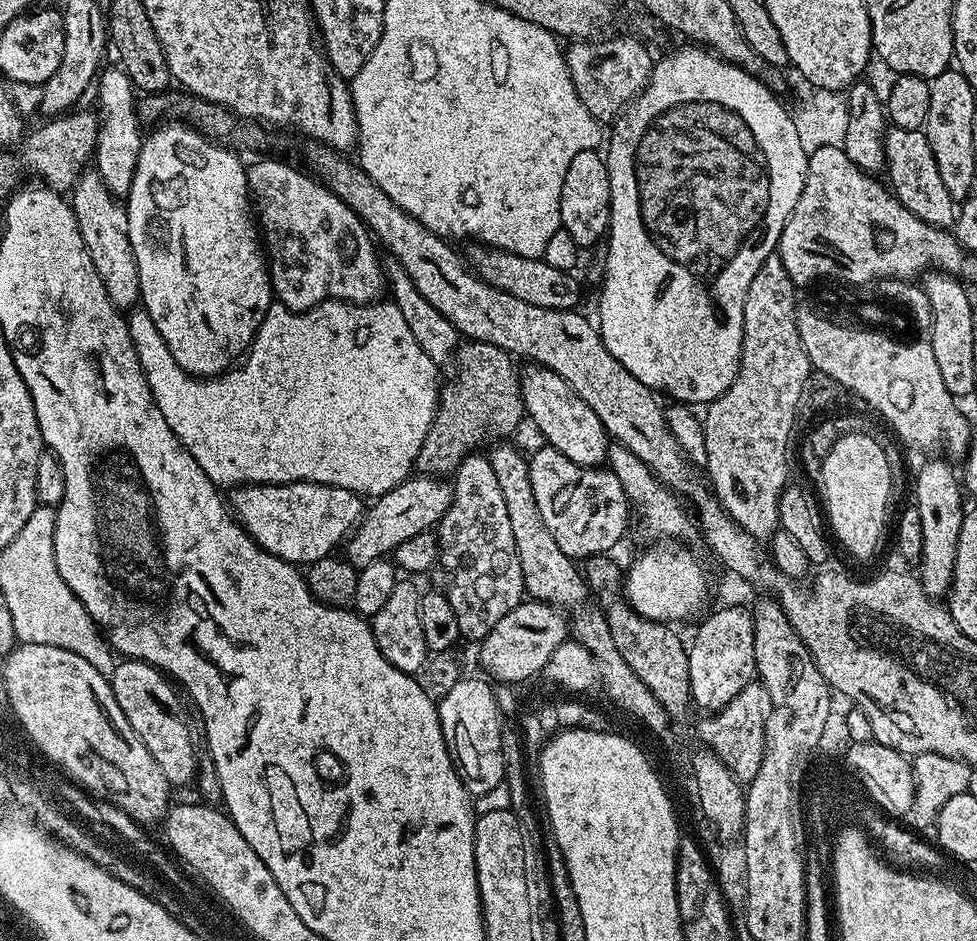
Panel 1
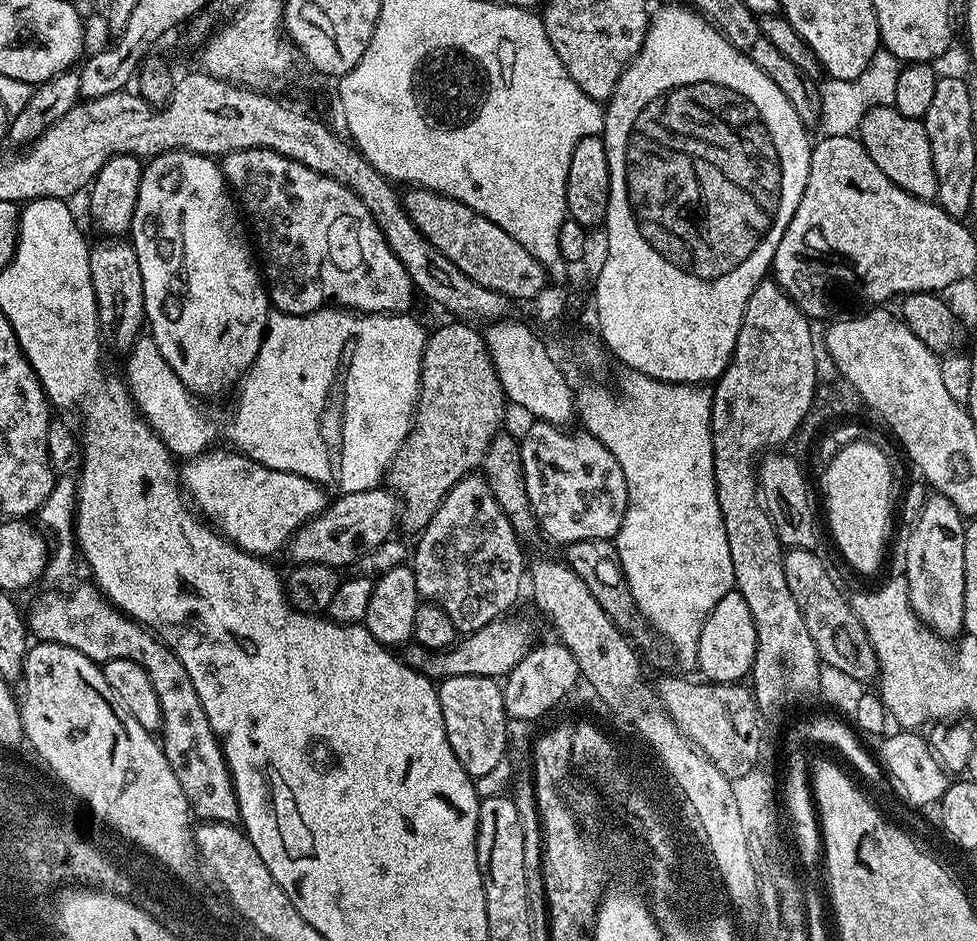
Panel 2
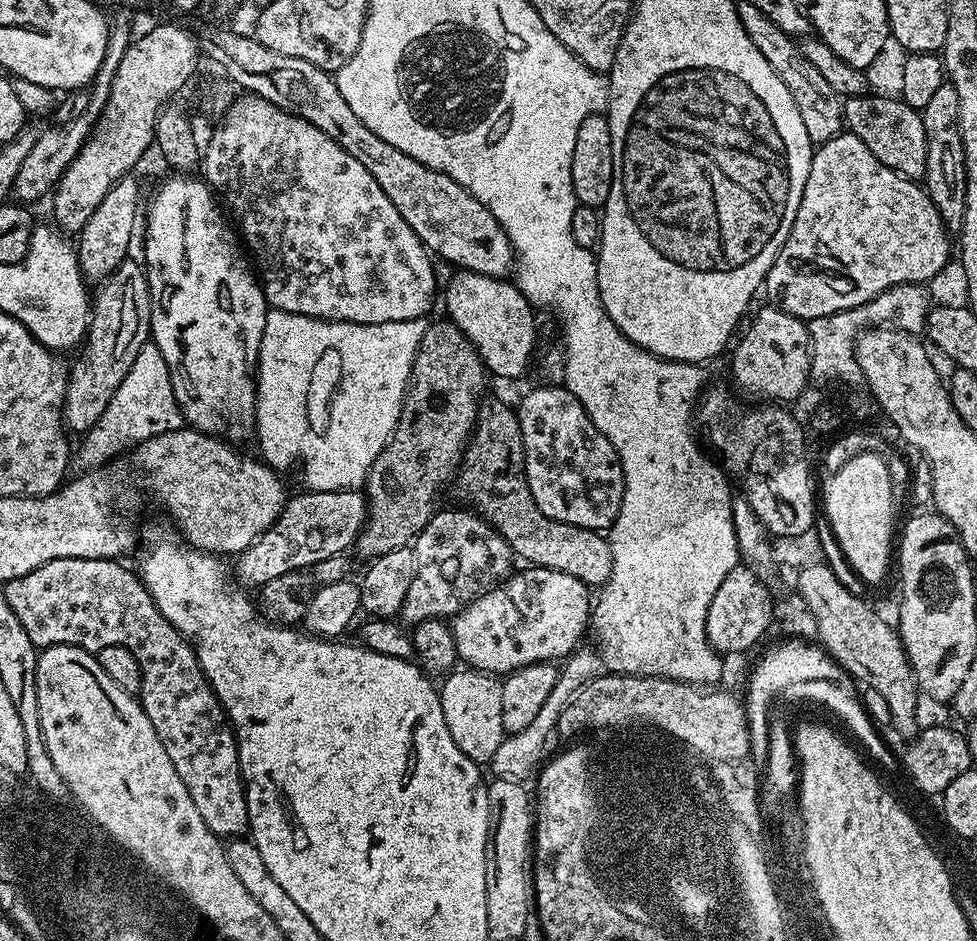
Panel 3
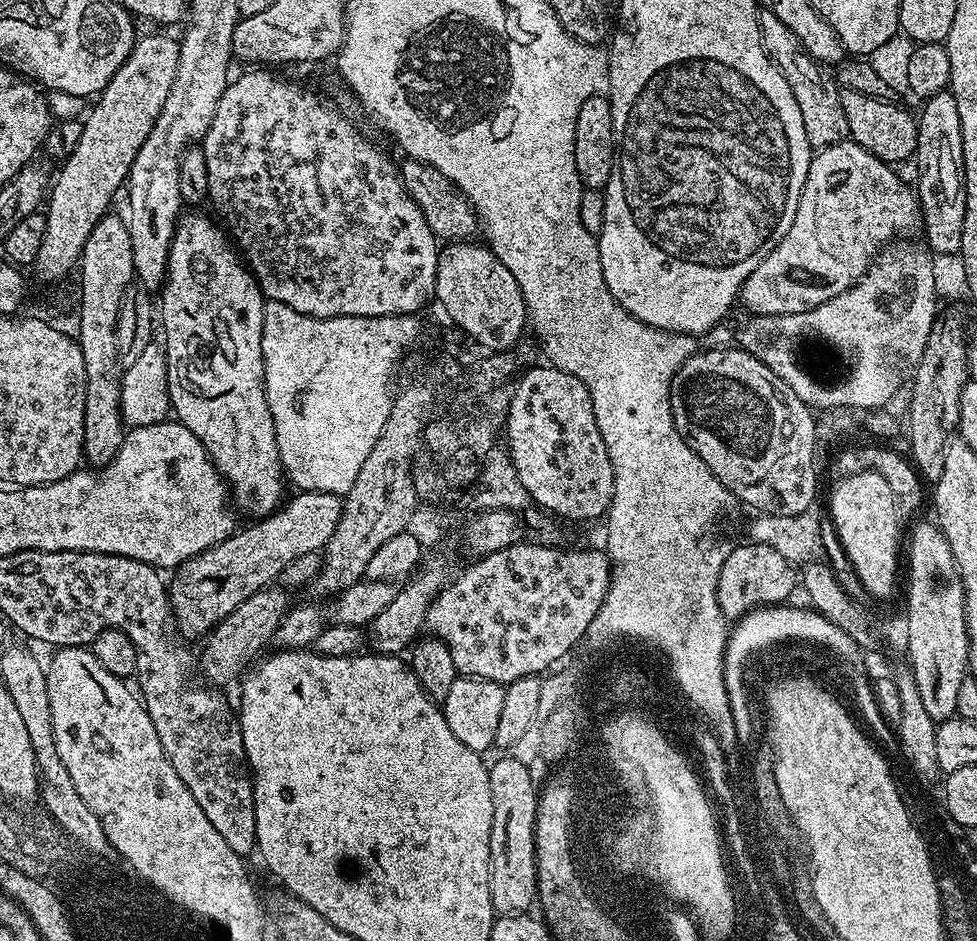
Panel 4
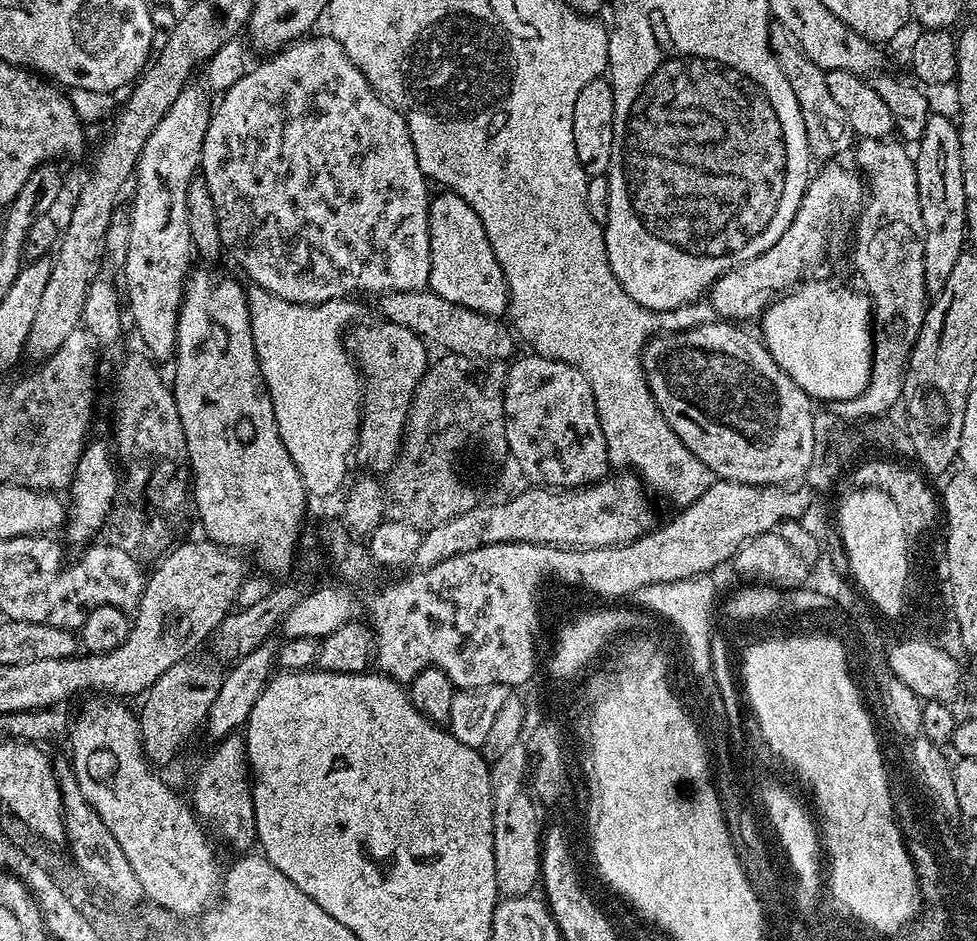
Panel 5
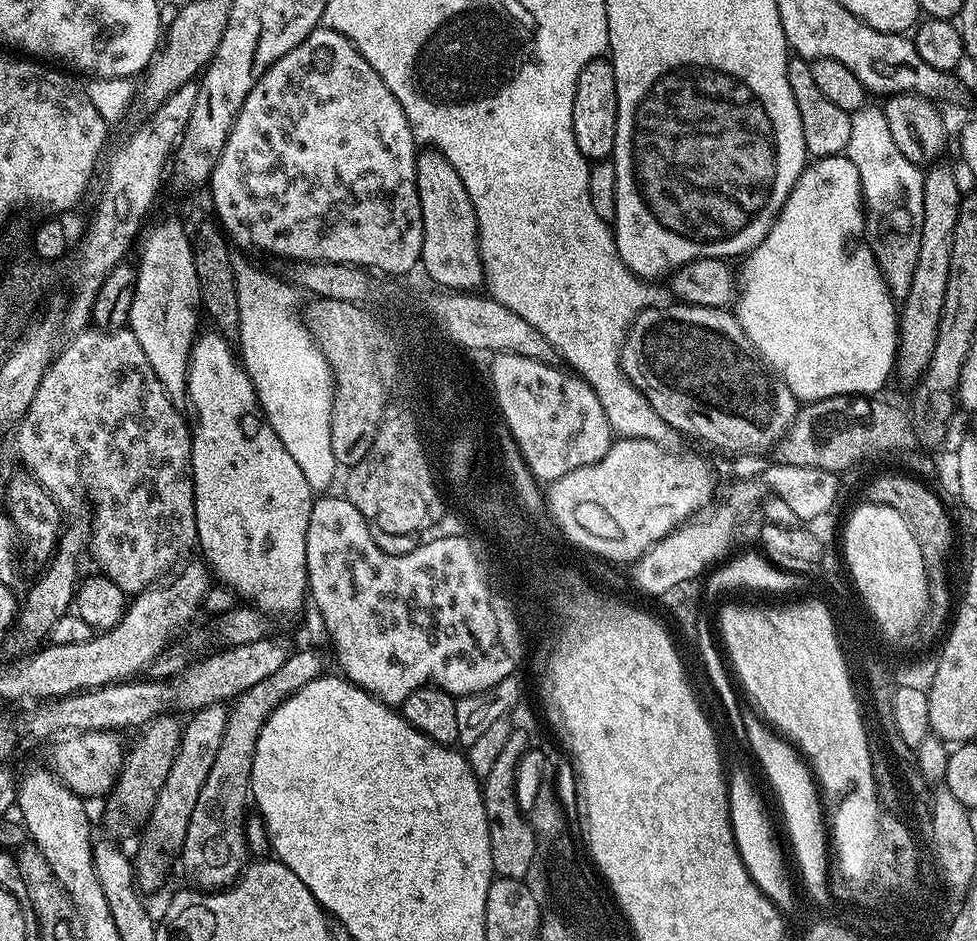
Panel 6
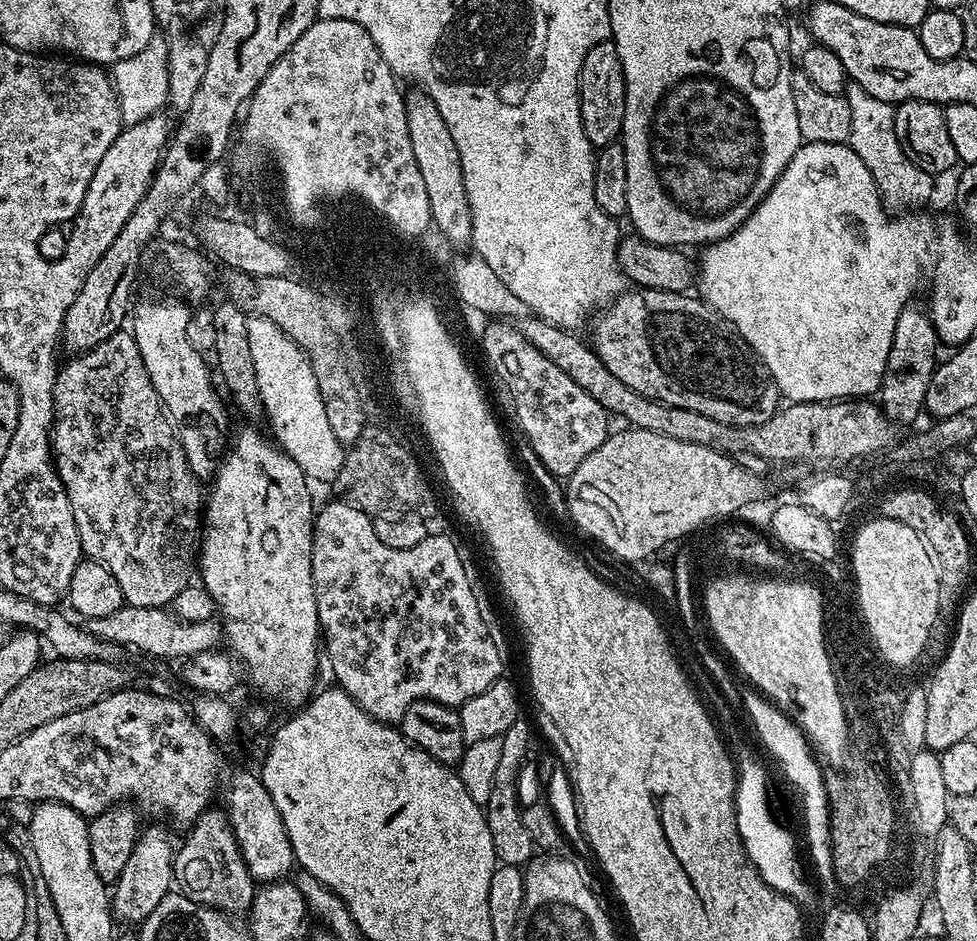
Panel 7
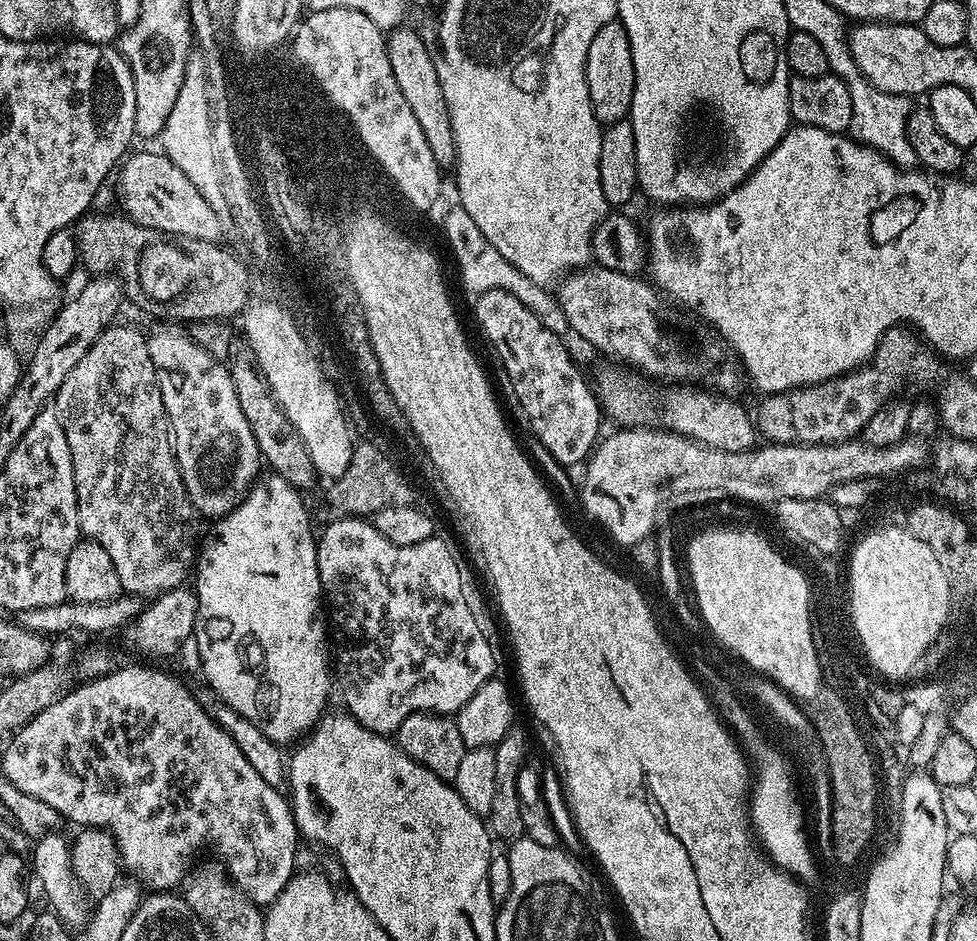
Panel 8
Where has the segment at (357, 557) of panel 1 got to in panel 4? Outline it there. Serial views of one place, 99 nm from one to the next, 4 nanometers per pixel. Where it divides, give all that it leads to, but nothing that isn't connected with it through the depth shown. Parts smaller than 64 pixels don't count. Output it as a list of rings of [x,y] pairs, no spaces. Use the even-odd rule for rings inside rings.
[[[297,491],[295,495],[279,510],[257,519],[249,528],[241,527],[230,538],[185,560],[175,569],[173,576],[176,577],[172,584],[170,580],[166,591],[170,612],[181,637],[203,637],[238,606],[242,606],[246,598],[279,581],[282,570],[290,566],[291,560],[323,549],[330,534],[334,534],[344,509],[341,497],[329,492]]]

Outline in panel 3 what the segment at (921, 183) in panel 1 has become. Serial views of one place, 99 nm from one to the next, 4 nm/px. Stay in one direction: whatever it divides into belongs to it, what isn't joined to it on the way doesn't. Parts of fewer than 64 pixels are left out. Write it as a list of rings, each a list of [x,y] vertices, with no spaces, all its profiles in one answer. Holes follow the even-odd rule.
[[[875,94],[850,96],[843,101],[844,122],[847,131],[868,147],[870,154],[878,158],[890,170],[900,173],[907,180],[924,179],[926,166],[926,130],[924,117],[917,109],[894,97]]]

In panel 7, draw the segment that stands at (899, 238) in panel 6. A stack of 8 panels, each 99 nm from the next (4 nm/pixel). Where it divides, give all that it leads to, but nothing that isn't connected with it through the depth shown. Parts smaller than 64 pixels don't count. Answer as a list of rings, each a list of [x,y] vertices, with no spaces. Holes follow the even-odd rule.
[[[853,83],[847,85],[846,99],[850,106],[850,134],[846,143],[866,162],[866,170],[870,170],[881,200],[892,210],[912,210],[923,205],[920,203],[932,196],[934,177],[926,170],[918,170],[918,166],[906,158],[898,134],[894,134],[895,107],[882,102],[882,98],[874,98],[874,94],[866,94],[862,86]]]

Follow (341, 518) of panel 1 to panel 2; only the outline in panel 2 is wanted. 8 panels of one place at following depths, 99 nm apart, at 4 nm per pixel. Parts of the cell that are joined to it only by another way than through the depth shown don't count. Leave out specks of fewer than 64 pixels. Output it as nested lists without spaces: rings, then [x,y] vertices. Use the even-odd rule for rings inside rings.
[[[209,450],[183,461],[182,487],[199,515],[243,552],[271,557],[271,552],[279,548],[281,551],[307,520],[313,520],[324,511],[325,489],[310,478],[267,468],[235,450],[216,451]]]

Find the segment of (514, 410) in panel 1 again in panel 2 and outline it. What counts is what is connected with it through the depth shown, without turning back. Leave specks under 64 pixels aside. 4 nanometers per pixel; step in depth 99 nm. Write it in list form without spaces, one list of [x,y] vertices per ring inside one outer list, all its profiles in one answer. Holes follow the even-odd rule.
[[[468,322],[452,323],[456,324],[444,324],[427,333],[420,367],[420,397],[416,400],[412,429],[402,442],[398,454],[394,454],[386,477],[387,487],[397,493],[402,501],[399,523],[406,531],[414,534],[424,531],[447,492],[460,479],[473,475],[483,465],[488,447],[501,431],[500,423],[504,420],[506,397],[498,382],[498,374],[494,370],[494,362],[481,329]]]

